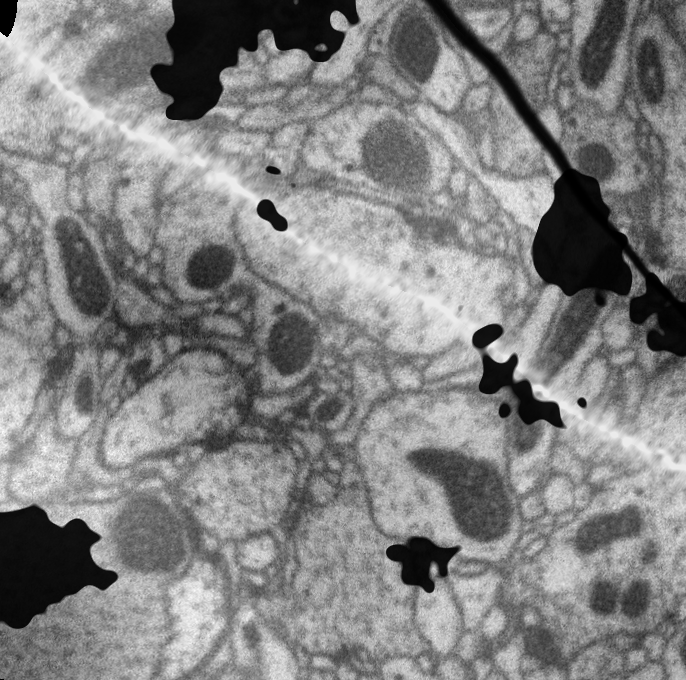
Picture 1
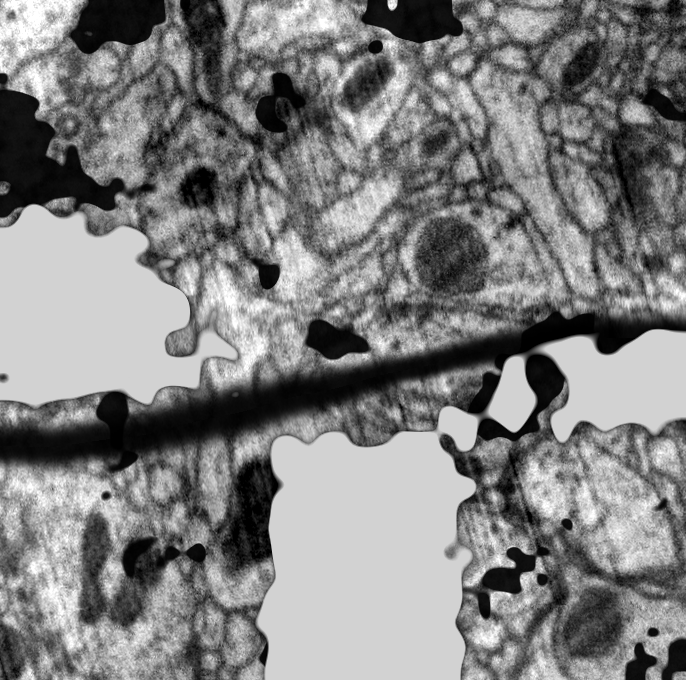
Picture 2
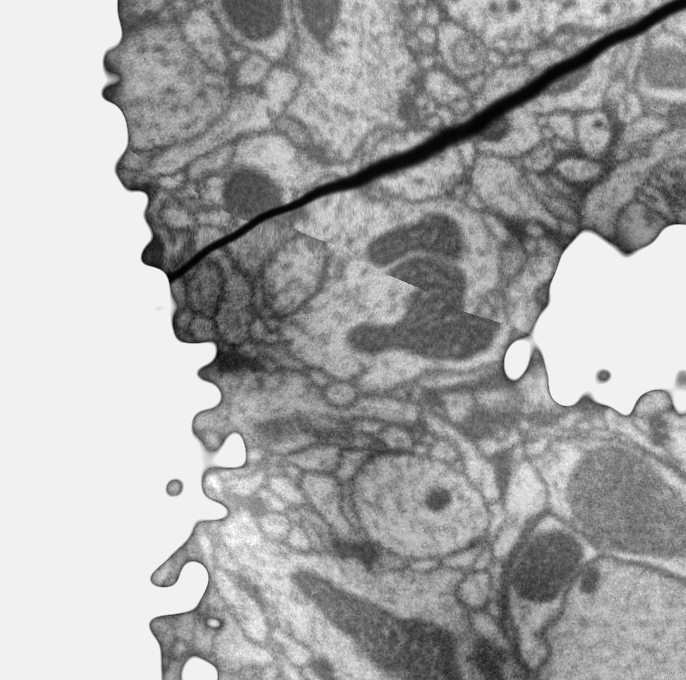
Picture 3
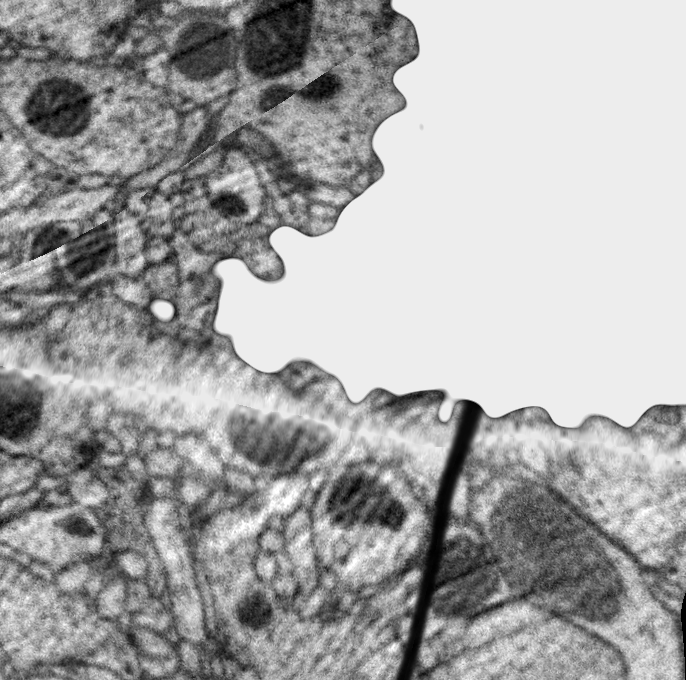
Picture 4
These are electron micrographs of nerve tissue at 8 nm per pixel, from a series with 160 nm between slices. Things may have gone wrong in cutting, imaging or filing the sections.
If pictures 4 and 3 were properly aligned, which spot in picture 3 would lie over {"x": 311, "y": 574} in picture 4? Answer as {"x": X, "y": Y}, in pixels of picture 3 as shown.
{"x": 341, "y": 537}

